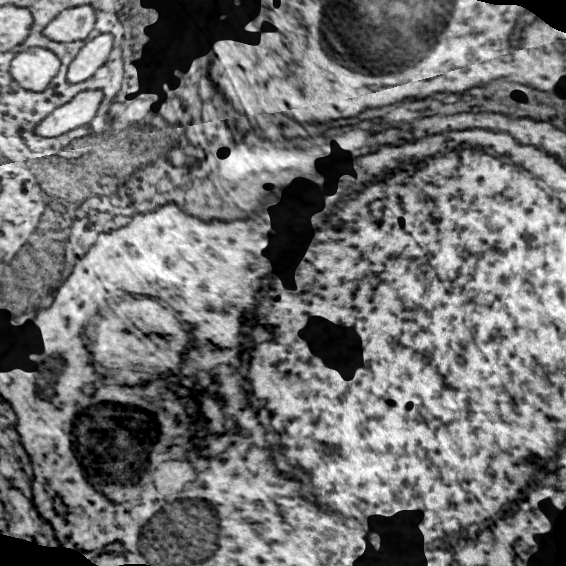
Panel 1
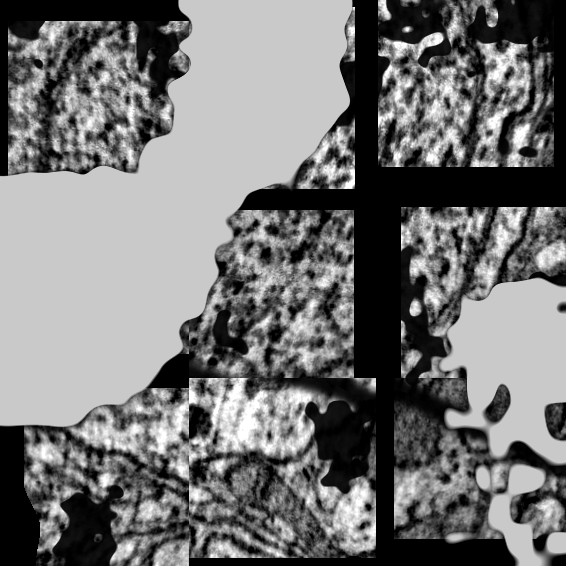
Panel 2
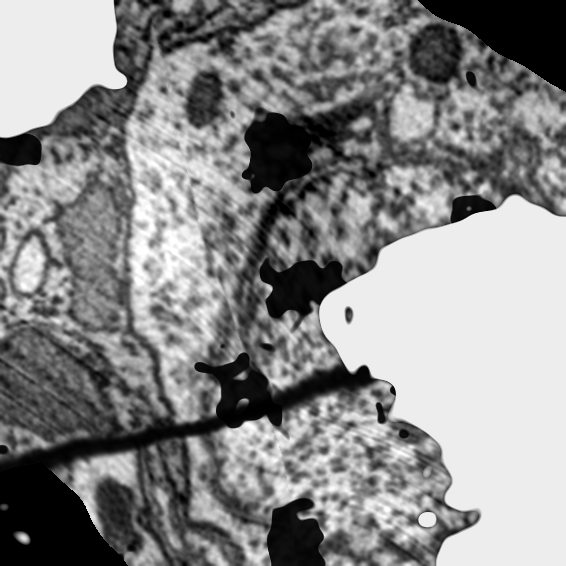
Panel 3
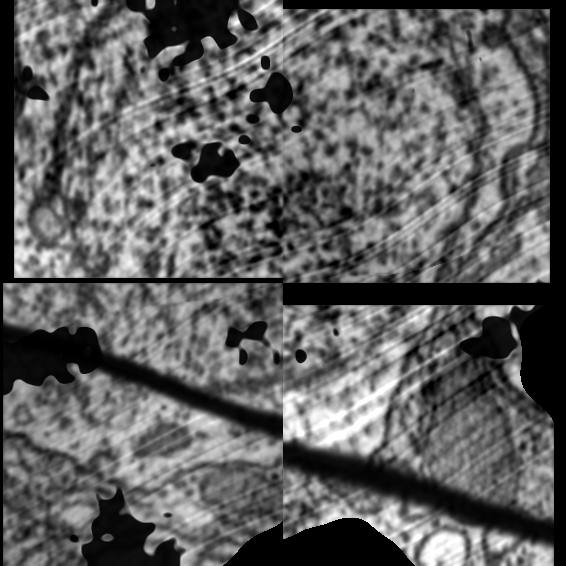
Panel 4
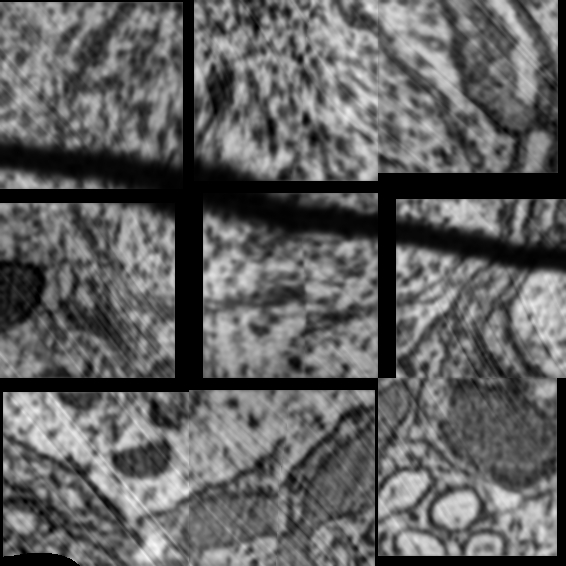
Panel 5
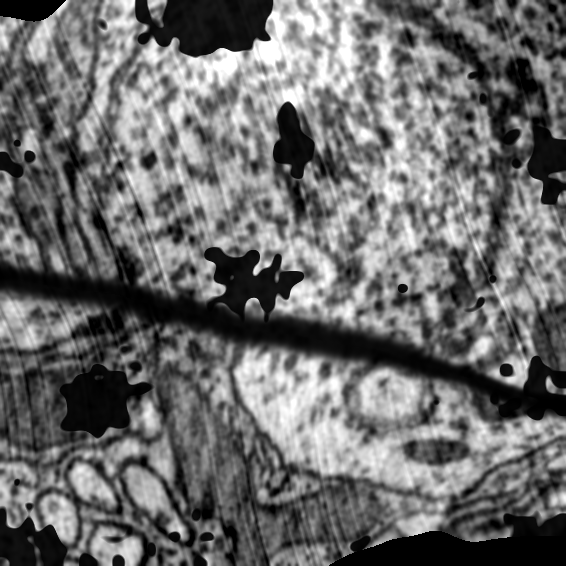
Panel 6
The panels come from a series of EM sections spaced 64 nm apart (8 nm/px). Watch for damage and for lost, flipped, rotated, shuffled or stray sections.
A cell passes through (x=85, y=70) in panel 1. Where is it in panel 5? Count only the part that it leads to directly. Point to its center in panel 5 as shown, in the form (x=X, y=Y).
(x=456, y=509)

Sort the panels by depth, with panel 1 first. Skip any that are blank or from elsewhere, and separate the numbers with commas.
1, 6, 5, 3, 4, 2

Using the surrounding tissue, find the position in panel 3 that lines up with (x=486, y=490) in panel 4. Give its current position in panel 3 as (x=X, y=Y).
(x=10, y=380)

